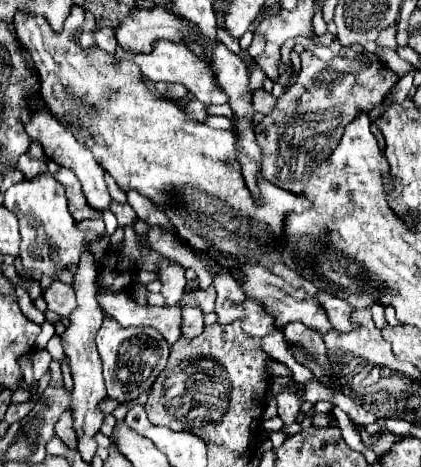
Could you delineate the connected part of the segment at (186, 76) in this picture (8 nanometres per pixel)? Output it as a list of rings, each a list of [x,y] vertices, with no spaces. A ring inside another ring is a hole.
[[[159,40],[153,44],[153,50],[149,54],[129,52],[129,54],[139,54],[138,65],[141,66],[141,72],[145,78],[153,80],[153,82],[179,82],[183,84],[197,100],[201,100],[203,104],[225,104],[227,96],[221,92],[221,88],[217,86],[215,78],[211,76],[209,66],[203,60],[197,60],[197,56],[193,56],[193,52],[185,50],[183,44],[179,42],[169,42],[169,40]]]

